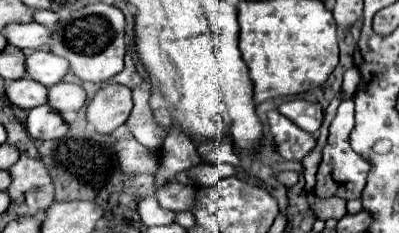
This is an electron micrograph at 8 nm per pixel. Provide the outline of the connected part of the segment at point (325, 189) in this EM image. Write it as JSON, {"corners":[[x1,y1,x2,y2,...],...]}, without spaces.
{"corners":[[350,99,342,101,336,117,330,123,328,129,328,139,326,145,322,149,322,161,318,165,318,173,316,173,316,195,320,195,322,199,326,197,340,197,340,199,358,199,364,183,366,183,366,175,368,175,368,163,364,163,364,159,352,151,348,137,350,137,350,129,354,125,354,103]]}

